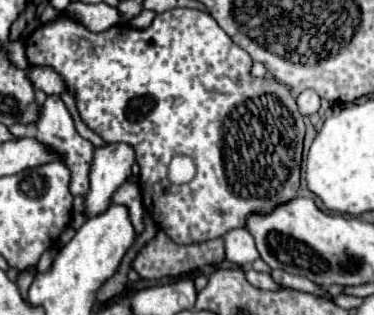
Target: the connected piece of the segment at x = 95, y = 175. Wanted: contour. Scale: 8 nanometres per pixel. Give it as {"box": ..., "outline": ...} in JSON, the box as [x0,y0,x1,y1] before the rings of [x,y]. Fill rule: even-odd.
{"box":[86,144,134,218],"outline":[[[108,144],[104,148],[96,148],[90,174],[88,174],[88,194],[86,202],[86,218],[94,218],[104,214],[112,204],[112,194],[122,186],[132,174],[134,150],[126,144]]]}

